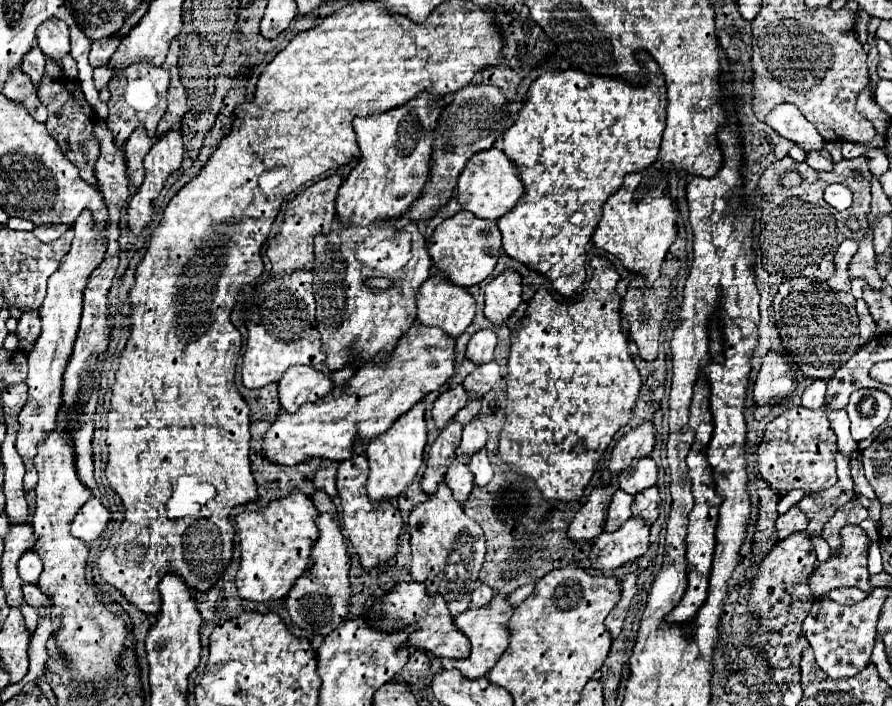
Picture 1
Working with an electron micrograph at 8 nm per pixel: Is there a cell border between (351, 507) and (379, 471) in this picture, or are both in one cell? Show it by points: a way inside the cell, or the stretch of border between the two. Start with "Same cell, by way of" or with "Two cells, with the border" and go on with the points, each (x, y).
Two cells, with the border (365, 445), (365, 455), (367, 455), (367, 461), (370, 469), (368, 481), (366, 482), (368, 498), (374, 506), (379, 506), (384, 502), (394, 503)

